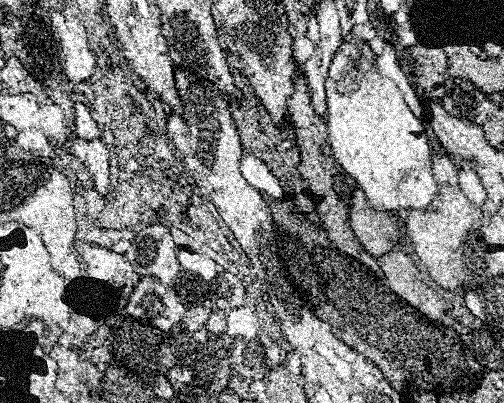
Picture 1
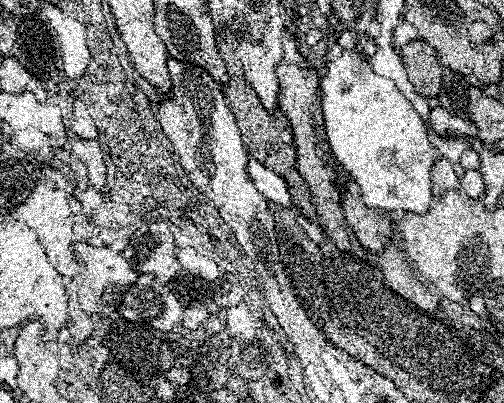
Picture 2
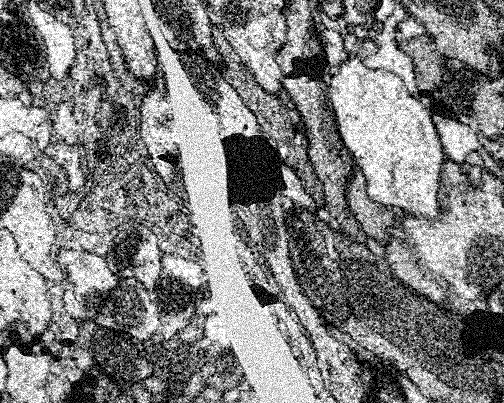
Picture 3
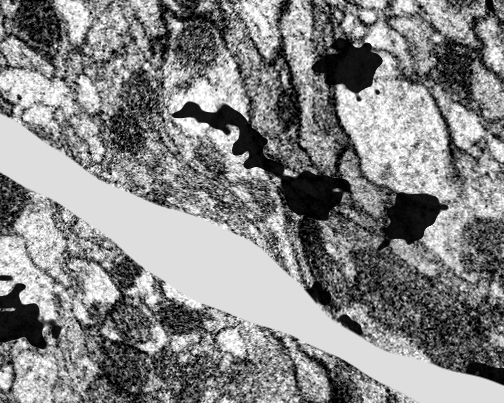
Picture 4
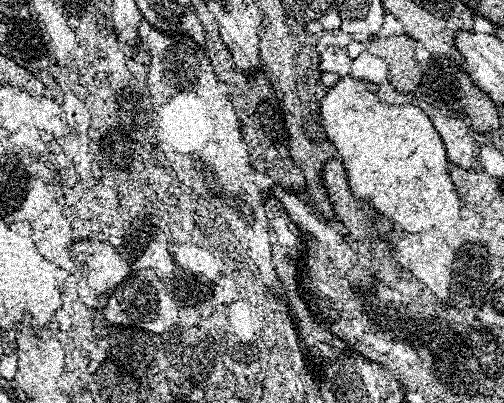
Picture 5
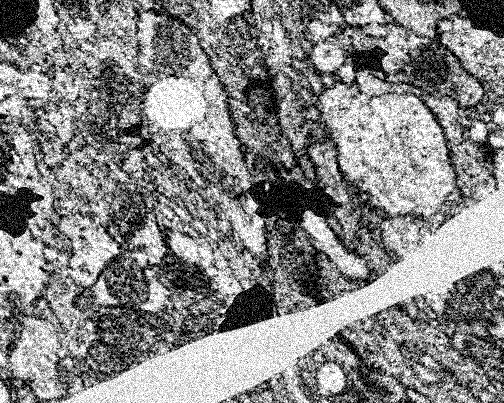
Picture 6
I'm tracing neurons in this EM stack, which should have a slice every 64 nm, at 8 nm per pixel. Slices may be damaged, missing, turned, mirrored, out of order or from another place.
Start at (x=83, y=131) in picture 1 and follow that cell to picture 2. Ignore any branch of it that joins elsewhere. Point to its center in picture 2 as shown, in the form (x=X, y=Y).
(x=83, y=125)

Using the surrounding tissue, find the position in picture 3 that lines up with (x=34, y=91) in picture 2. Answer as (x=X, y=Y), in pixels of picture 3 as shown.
(x=21, y=96)

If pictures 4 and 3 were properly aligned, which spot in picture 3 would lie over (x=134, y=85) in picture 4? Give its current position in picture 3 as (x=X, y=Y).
(x=111, y=110)

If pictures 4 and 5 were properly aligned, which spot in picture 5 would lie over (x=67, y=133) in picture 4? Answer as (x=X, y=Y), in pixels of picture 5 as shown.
(x=57, y=156)

